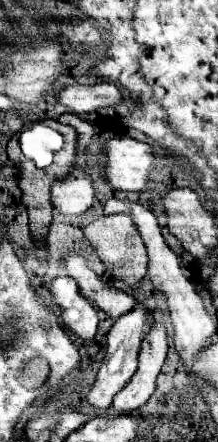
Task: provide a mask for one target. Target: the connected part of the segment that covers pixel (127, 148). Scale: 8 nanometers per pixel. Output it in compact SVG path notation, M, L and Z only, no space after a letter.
M115 138L107 142L107 154L103 176L115 190L143 192L149 188L157 160L153 146L133 138Z

